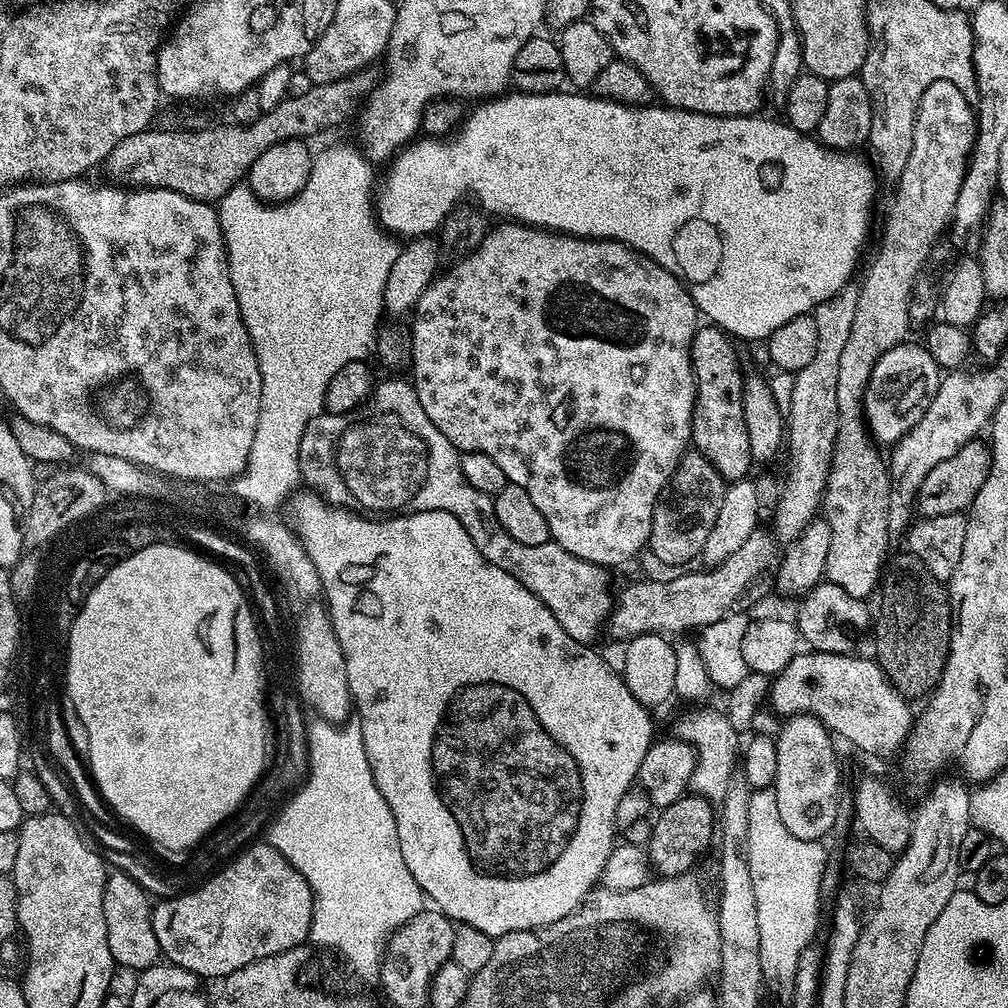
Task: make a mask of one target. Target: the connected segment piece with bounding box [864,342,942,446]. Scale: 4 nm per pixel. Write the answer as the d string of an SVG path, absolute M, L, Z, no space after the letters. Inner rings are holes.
M905 342L896 347L896 356L888 353L888 364L876 364L886 368L888 390L882 398L882 404L872 404L872 417L864 414L869 433L877 445L894 446L910 429L918 426L918 418L926 414L926 406L934 398L942 379L942 369L931 354L918 343ZM882 420L882 426L880 426Z

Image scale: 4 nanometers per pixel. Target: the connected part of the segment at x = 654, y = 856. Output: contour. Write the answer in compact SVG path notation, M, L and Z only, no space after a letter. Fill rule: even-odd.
M685 794L681 796L678 802L674 802L670 806L659 809L658 815L652 820L652 833L646 845L646 855L648 863L653 869L656 868L661 877L665 876L681 876L684 872L693 871L696 859L707 850L708 847L713 847L714 833L718 828L718 820L714 815L714 804L704 796L695 794Z

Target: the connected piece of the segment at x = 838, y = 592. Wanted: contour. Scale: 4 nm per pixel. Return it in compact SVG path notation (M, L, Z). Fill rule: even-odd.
M827 582L815 584L809 592L803 593L800 609L796 612L794 623L800 632L800 638L804 640L809 649L826 654L849 655L852 648L864 636L864 631L869 631L874 616L868 613L867 599L859 600L840 586L834 586Z

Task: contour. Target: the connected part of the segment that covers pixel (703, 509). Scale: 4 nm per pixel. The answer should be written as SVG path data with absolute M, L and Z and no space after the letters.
M695 450L685 452L654 506L654 518L646 548L651 556L658 558L661 566L688 566L695 556L697 559L703 553L706 537L718 513L722 511L725 487L726 481L722 474L714 470L712 463L702 453Z

